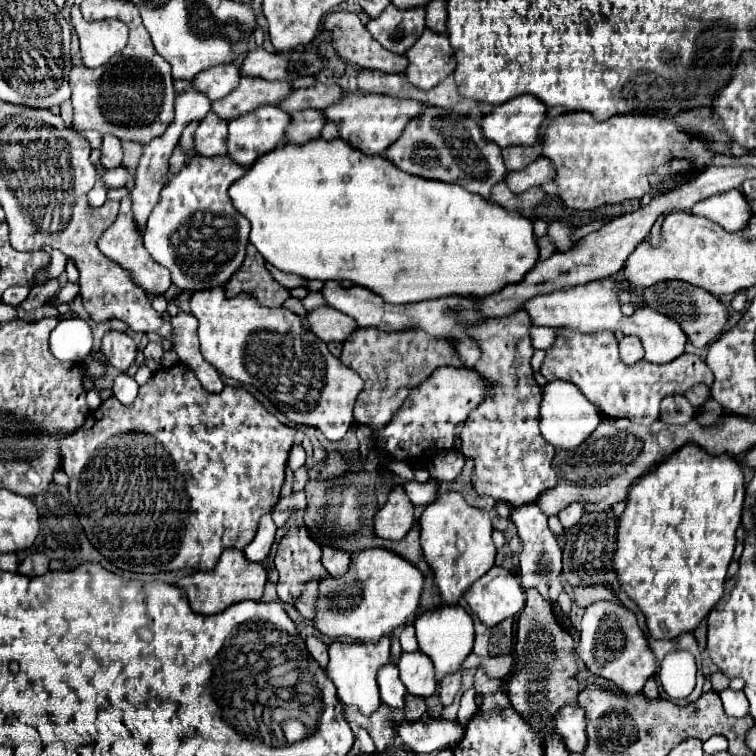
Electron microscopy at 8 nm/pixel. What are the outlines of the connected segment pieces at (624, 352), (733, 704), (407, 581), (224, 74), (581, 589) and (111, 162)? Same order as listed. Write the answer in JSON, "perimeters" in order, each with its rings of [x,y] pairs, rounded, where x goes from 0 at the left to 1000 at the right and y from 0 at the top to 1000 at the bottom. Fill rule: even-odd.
{"perimeters":[[[[825,444],[817,452],[817,460],[820,460],[820,474],[823,474],[825,481],[839,481],[839,479],[844,479],[844,476],[852,474],[849,455],[839,444]]],[[[960,910],[952,915],[952,923],[955,923],[958,939],[963,944],[980,944],[980,948],[991,946],[991,929],[981,913],[971,915],[971,913]]],[[[508,725],[479,728],[463,738],[463,751],[452,765],[437,762],[423,772],[423,794],[415,828],[439,844],[463,841],[466,847],[481,852],[497,849],[524,831],[537,828],[550,815],[556,807],[558,772],[561,759],[532,735]],[[452,791],[460,796],[460,802],[450,802]]],[[[304,85],[304,87],[286,87],[278,93],[270,93],[257,106],[257,114],[259,119],[270,122],[278,130],[278,135],[286,135],[302,127],[315,114],[315,108],[317,108],[317,93],[315,87]]],[[[765,775],[765,778],[759,778],[759,796],[770,804],[788,794],[810,794],[810,791],[815,791],[815,786],[802,775]]],[[[138,177],[138,188],[135,188],[135,220],[140,222],[151,222],[151,220],[159,220],[161,214],[161,193],[159,193],[159,185],[151,183],[148,177]]]]}

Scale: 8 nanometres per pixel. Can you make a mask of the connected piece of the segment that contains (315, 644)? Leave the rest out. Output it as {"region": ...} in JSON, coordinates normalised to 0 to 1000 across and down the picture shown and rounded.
{"region":[[[407,841],[405,854],[407,854],[407,862],[415,868],[415,873],[426,884],[431,884],[431,878],[434,878],[434,854],[421,841]]]}

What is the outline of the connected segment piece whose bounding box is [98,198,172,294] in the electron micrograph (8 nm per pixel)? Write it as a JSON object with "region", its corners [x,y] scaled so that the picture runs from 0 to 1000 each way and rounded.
{"region":[[[161,262],[159,265],[159,280],[156,280],[156,288],[151,294],[151,299],[146,299],[130,317],[130,328],[143,339],[148,341],[151,347],[156,347],[159,352],[164,352],[167,357],[175,360],[175,368],[177,373],[190,381],[193,386],[201,386],[201,389],[217,389],[222,381],[225,381],[225,360],[204,347],[204,341],[198,341],[196,331],[190,328],[190,307],[183,302],[180,291],[177,291],[177,283],[175,283],[175,265],[172,262]]]}

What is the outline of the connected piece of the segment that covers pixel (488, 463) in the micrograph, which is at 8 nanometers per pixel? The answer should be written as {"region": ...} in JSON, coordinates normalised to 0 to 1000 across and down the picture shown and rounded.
{"region":[[[683,410],[667,421],[643,421],[638,431],[622,437],[638,458],[638,474],[627,489],[653,505],[656,519],[643,524],[640,534],[624,542],[614,558],[611,601],[627,606],[624,640],[630,651],[667,661],[675,669],[706,664],[720,648],[735,643],[735,627],[728,616],[733,590],[728,590],[714,571],[717,516],[701,487],[701,474],[706,471],[701,434],[704,421],[698,413]]]}

